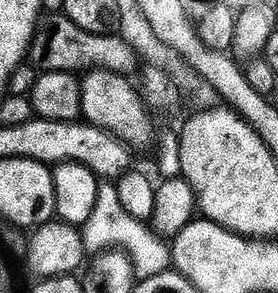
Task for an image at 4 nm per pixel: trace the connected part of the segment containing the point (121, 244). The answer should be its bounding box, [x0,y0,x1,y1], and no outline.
[81,179,173,273]

